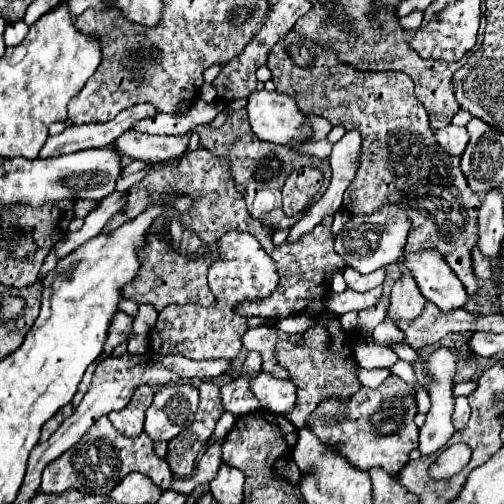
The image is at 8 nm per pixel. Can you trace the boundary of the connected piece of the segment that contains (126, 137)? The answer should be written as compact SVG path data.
M128 130L112 142L114 150L122 156L142 162L160 162L174 156L180 156L188 146L188 136L152 136Z

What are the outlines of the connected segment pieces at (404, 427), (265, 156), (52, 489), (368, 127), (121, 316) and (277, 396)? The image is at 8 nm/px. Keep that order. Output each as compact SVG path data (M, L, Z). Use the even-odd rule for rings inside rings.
M390 376L376 390L366 386L358 390L348 400L348 414L342 422L334 422L334 426L326 426L326 422L308 422L308 426L328 450L346 458L356 470L368 472L370 468L384 468L390 476L396 476L410 460L410 450L418 448L418 426L414 424L414 416L414 390L398 376Z
M244 108L230 112L224 126L214 130L208 124L202 124L202 126L196 126L196 132L200 134L200 144L206 150L210 150L216 158L226 158L230 162L232 180L234 180L238 192L244 196L250 216L260 220L272 232L288 230L294 224L294 220L288 218L282 212L282 198L280 198L282 186L294 170L308 168L308 166L318 168L324 174L324 186L330 184L330 164L328 164L328 160L322 162L322 160L316 160L312 156L302 156L288 146L280 146L280 144L276 146L272 142L258 140L256 134L250 130L250 124L246 122L246 110Z
M102 416L86 434L84 438L72 446L70 450L66 450L60 458L52 460L46 468L44 468L44 474L42 474L42 484L40 484L40 492L44 494L62 494L66 492L68 488L74 488L74 490L80 490L84 494L108 494L126 474L130 472L140 472L144 476L148 476L156 486L162 486L162 490L170 488L170 490L176 490L176 492L182 492L182 494L190 494L198 484L208 484L212 482L212 478L218 474L218 468L222 464L222 458L220 458L220 444L214 444L210 446L206 452L204 452L204 460L198 462L198 468L196 468L196 474L192 478L176 478L170 474L170 468L168 468L168 462L164 458L160 458L158 454L154 454L152 450L152 440L146 432L134 436L134 438L126 438L122 436L110 422L108 422L108 416Z
M284 38L278 42L268 58L268 68L272 70L272 80L276 84L278 94L286 94L296 100L298 108L304 114L318 114L332 122L332 126L344 126L346 130L358 130L362 136L362 154L360 154L360 166L356 170L354 180L350 182L346 194L344 194L344 208L350 214L368 216L378 212L386 204L398 204L408 218L412 218L412 228L408 232L408 240L404 250L406 252L418 252L426 248L434 248L442 252L454 274L464 284L466 292L470 296L476 294L476 278L472 274L470 264L470 250L478 240L478 208L480 208L480 196L470 192L466 186L464 174L460 172L460 158L450 156L444 150L440 150L432 128L428 126L428 114L426 110L416 102L414 86L410 76L404 72L358 72L352 66L346 66L342 62L334 60L334 54L328 50L316 48L316 44L310 42L312 52L312 66L300 68L294 64L290 54L286 52L288 46L294 42L294 38Z
M118 312L114 316L114 326L110 326L110 334L108 334L106 344L104 344L102 356L94 364L100 364L102 360L106 360L118 344L122 344L122 342L126 342L130 338L130 334L132 334L132 316L128 316L124 312Z
M260 374L254 378L256 382L252 384L252 390L256 398L260 400L260 406L264 410L270 410L274 414L290 414L292 408L296 406L296 386L290 380L276 380L270 374Z

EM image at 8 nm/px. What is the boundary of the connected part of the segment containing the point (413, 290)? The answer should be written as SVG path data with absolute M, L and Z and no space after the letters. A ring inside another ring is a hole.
M402 274L400 280L396 280L390 296L390 308L386 318L390 320L414 320L422 314L426 304L426 298L420 294L412 274Z

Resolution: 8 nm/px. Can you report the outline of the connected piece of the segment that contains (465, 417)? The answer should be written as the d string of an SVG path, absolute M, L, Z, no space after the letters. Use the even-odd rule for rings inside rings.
M456 397L455 401L455 410L452 415L452 423L455 430L463 430L469 420L471 409L466 397Z

